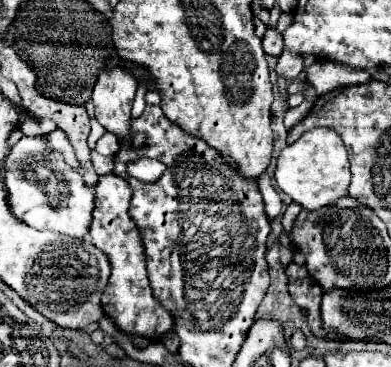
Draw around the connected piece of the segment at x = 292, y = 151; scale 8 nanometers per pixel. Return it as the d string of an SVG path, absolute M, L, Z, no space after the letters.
M332 128L308 130L294 144L286 146L280 152L276 160L274 178L278 182L278 188L306 210L318 210L322 206L334 204L340 196L348 192L350 184L348 150L342 144L342 138L338 138L336 130Z

